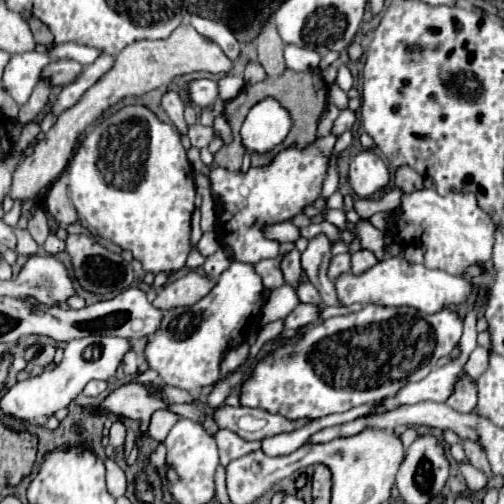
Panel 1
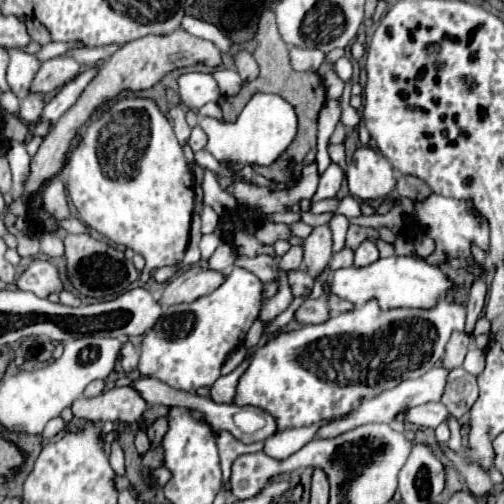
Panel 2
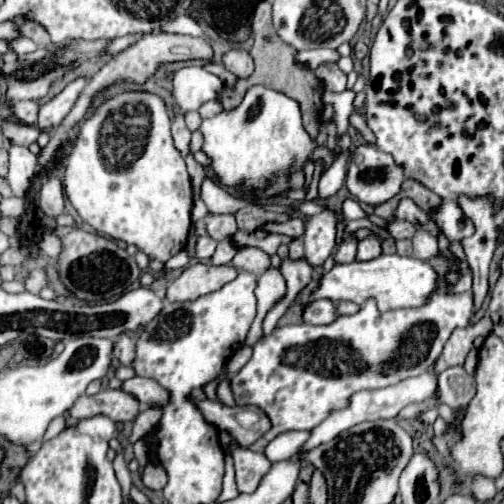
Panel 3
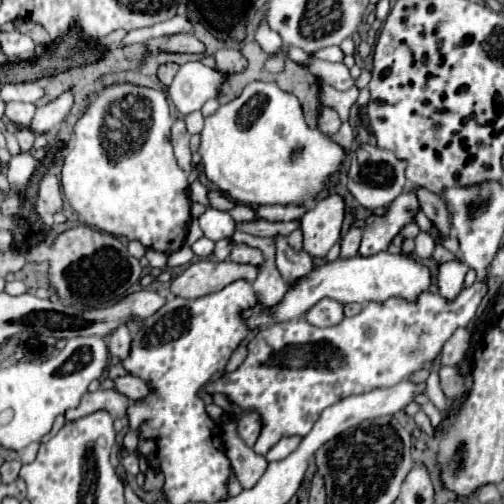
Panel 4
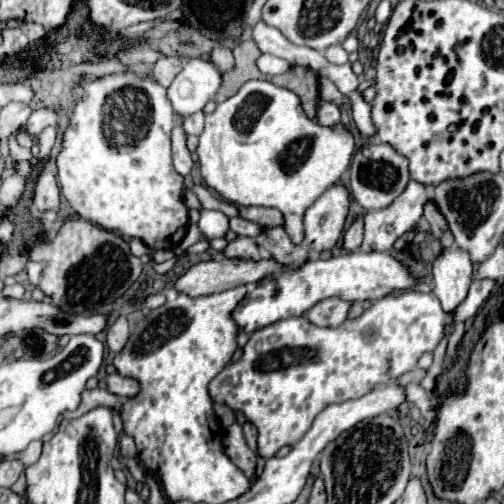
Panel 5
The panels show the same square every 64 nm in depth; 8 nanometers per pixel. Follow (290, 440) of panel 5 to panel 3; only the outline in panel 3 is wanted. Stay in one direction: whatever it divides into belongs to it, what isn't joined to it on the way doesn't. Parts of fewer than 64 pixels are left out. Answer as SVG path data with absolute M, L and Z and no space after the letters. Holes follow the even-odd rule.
M434 292L418 308L398 308L398 310L378 312L376 302L368 300L356 314L338 316L332 324L326 326L310 326L304 322L276 326L272 334L262 336L252 346L254 352L252 358L246 362L246 366L238 374L228 376L236 404L238 406L252 404L264 408L266 416L272 422L272 428L250 448L254 452L264 452L268 442L272 442L282 432L312 430L316 424L320 424L320 420L324 420L324 416L328 416L332 408L344 408L352 392L384 388L384 386L398 384L400 380L406 380L410 376L424 374L430 366L436 364L452 330L458 326L468 326L472 314L474 314L472 292L464 292L464 294Z

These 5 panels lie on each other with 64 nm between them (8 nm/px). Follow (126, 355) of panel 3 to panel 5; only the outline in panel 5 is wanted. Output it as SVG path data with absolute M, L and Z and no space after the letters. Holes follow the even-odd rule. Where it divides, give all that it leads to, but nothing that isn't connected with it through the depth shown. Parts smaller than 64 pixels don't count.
M118 316L106 330L106 342L108 342L108 348L116 354L120 352L120 348L124 348L126 340L128 340L128 334L130 334L130 328L128 328L128 320L124 316Z

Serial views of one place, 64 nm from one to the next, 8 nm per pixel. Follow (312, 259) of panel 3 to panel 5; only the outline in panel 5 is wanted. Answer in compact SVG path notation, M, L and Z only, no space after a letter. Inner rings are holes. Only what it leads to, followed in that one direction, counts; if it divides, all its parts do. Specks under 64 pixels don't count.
M346 184L330 186L304 214L304 242L314 250L330 250L338 242L350 208Z

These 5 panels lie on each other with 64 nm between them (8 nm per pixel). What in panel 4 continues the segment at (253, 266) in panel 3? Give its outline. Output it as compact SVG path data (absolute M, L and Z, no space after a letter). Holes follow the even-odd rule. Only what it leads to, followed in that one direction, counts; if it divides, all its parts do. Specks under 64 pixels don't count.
M234 244L232 252L230 252L230 258L234 262L240 262L240 264L262 264L264 258L262 258L262 252L258 248L252 248L248 244Z

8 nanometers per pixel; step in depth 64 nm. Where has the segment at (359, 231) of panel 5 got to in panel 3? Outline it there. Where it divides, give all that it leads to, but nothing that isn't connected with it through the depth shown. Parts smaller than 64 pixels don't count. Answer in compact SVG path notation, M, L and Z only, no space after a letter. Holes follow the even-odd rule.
M346 236L344 242L338 246L338 250L336 250L336 254L334 254L336 262L340 262L340 264L352 262L352 260L356 258L356 248L358 248L356 236Z

